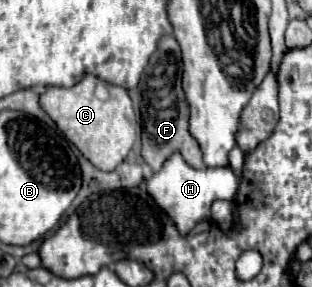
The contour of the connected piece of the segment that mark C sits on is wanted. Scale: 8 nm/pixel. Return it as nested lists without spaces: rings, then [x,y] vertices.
[[[86,75],[74,87],[48,87],[40,95],[40,107],[50,115],[58,129],[80,149],[98,169],[114,171],[130,153],[134,141],[141,141],[142,127],[134,117],[130,95],[124,87],[110,85],[96,75]]]

